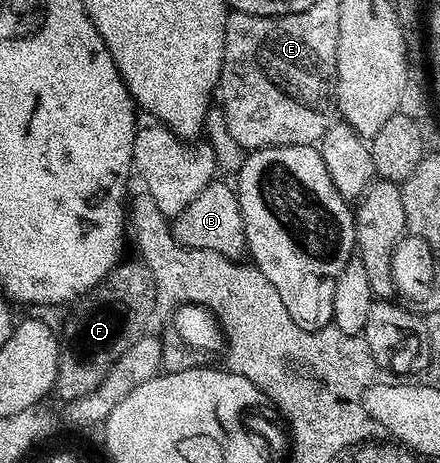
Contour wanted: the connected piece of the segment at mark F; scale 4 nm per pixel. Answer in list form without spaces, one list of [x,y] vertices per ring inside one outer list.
[[[141,260],[134,262],[119,261],[101,286],[94,287],[88,296],[77,299],[74,311],[70,314],[70,319],[60,326],[60,349],[58,352],[58,375],[54,381],[53,393],[65,399],[75,399],[76,397],[88,396],[88,392],[95,390],[108,376],[112,364],[136,344],[136,340],[147,333],[146,325],[150,322],[150,317],[156,314],[156,288],[148,268]]]

